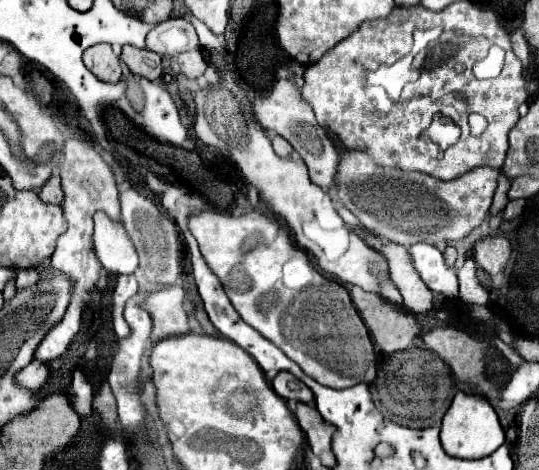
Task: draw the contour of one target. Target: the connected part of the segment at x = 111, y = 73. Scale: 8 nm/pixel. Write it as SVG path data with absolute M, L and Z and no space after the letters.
M95 44L83 54L85 66L103 82L119 82L121 80L121 64L109 44Z

